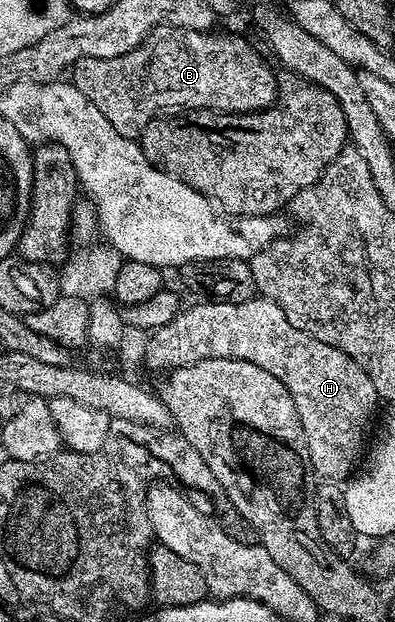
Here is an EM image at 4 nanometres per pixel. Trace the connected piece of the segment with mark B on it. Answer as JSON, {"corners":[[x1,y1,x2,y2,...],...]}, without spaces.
{"corners":[[163,25,155,27,149,37,136,49,120,57,84,57,76,61,72,68,72,82,80,93,124,137,137,140,148,124,159,118,169,107,178,113,189,113,199,109,221,111,235,115,246,115,250,111,265,111,274,106,278,97,279,76,274,76,262,55,246,39,238,35,214,35,204,31,193,31,183,27]]}

